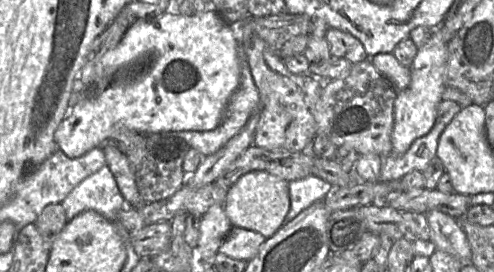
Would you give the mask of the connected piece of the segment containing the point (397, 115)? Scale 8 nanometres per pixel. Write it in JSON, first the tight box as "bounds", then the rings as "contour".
{"bounds":[392,27,448,155],"contour":[[[440,27],[434,29],[428,41],[418,49],[418,53],[410,66],[410,85],[397,92],[394,102],[394,124],[392,131],[392,153],[402,155],[411,144],[426,135],[437,121],[437,111],[442,94],[446,88],[445,70],[448,59],[448,42],[443,40]]]}

